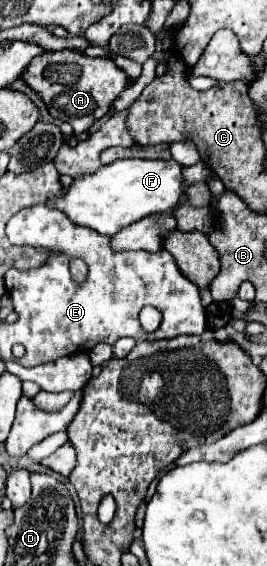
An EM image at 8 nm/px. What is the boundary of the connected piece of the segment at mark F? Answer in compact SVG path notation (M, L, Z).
M116 160L114 164L100 166L94 174L76 178L62 198L52 198L48 204L60 208L68 218L80 226L94 228L100 234L114 236L120 228L134 224L154 212L172 214L184 196L182 164L176 160Z

